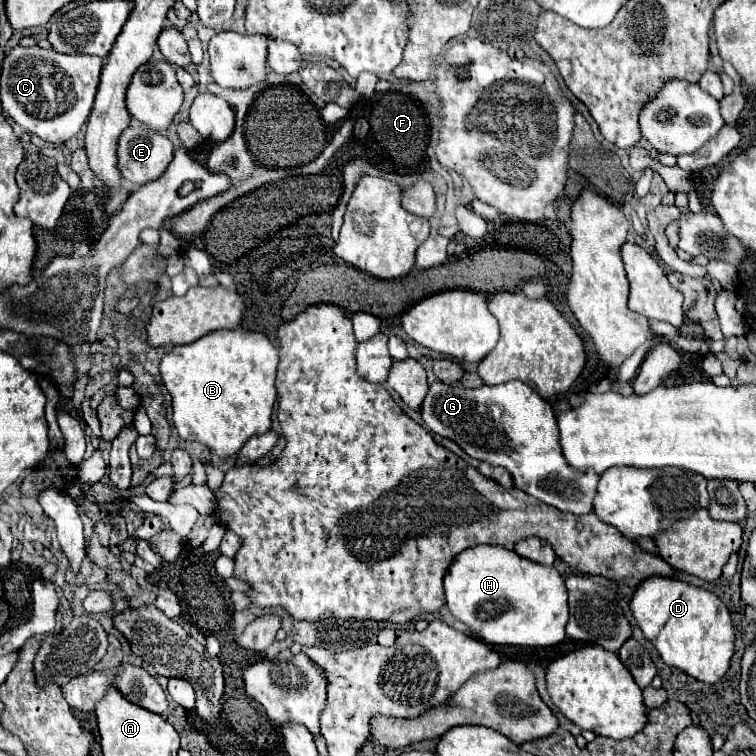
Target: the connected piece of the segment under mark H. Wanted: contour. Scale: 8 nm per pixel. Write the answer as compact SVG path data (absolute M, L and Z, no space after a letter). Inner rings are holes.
M501 546L463 550L445 574L445 596L451 614L465 622L487 644L549 648L565 640L567 588L553 566L517 556Z

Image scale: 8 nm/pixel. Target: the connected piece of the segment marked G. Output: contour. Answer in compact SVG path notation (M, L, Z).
M513 380L499 386L479 386L475 390L461 384L435 382L429 386L421 416L431 432L453 440L467 456L507 468L515 488L521 488L529 496L561 512L593 512L599 476L593 476L593 472L575 472L575 468L565 464L553 408L525 382Z

